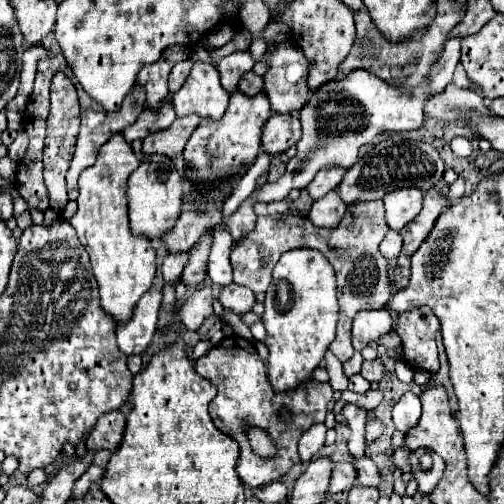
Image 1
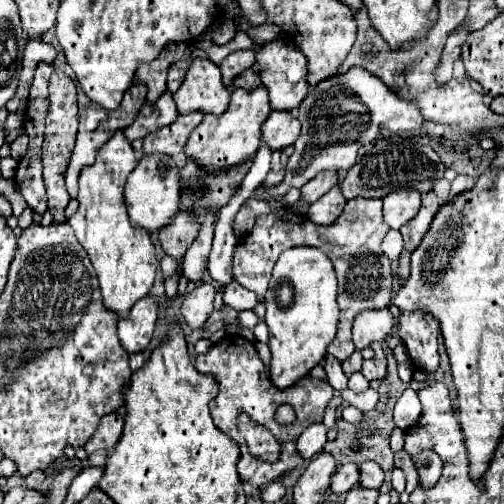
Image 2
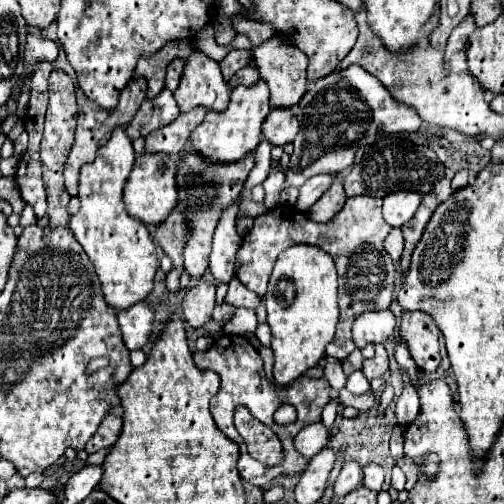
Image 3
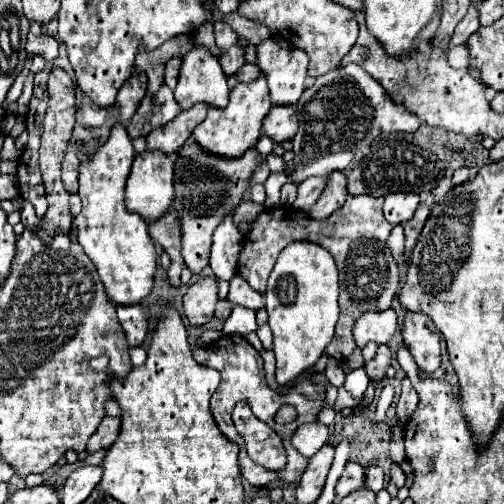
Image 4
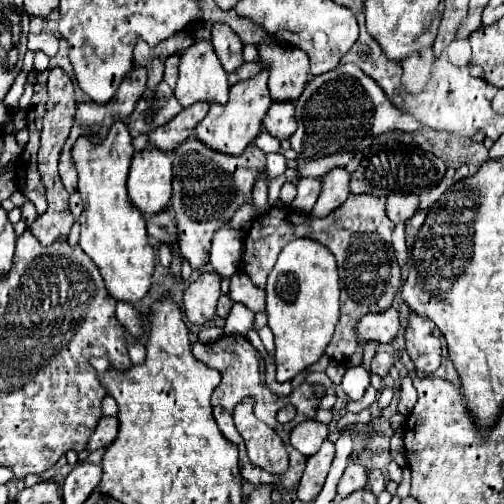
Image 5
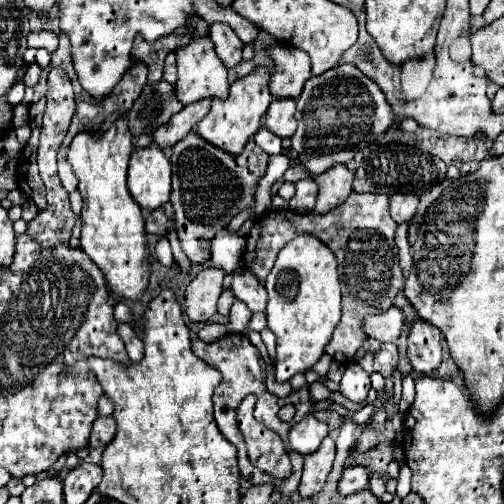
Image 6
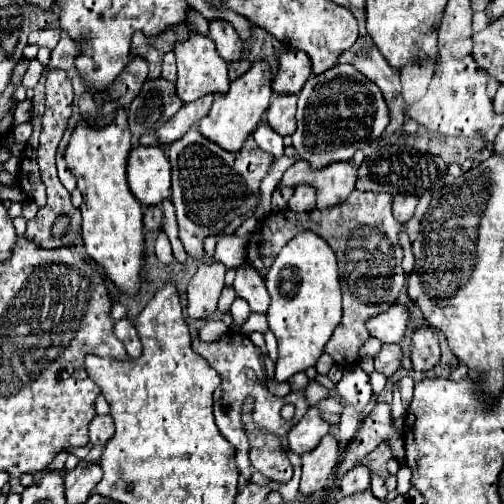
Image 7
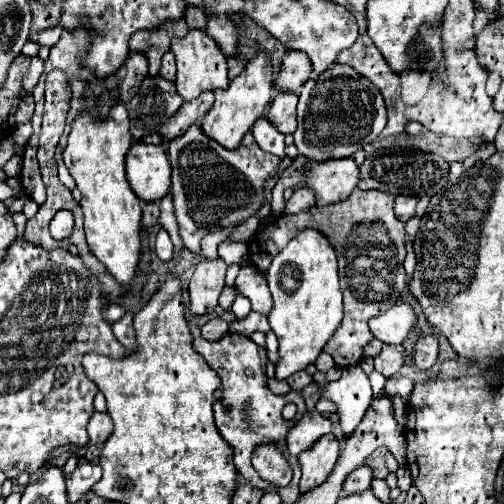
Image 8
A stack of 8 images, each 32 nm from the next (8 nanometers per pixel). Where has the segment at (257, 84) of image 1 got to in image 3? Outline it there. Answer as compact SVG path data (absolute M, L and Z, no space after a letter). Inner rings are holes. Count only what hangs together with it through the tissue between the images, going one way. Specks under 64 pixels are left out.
M244 66L242 70L238 70L228 82L232 86L238 86L238 84L244 84L244 86L250 86L254 82L260 80L260 74L258 74L258 68L256 66Z

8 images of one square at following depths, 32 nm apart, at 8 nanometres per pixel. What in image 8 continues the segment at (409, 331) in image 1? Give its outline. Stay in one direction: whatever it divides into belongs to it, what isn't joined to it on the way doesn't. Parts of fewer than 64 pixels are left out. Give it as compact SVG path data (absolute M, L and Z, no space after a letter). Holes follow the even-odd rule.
M426 334L420 336L420 340L416 342L416 350L414 350L414 364L420 370L430 368L438 358L438 340L434 334Z

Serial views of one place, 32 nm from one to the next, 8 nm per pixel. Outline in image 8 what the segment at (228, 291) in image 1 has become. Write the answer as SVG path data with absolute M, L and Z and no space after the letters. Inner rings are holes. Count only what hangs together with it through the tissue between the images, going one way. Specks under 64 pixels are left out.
M248 264L240 270L238 278L236 278L236 288L250 298L252 302L252 310L268 316L268 312L272 310L272 294L268 292L268 284L266 278L260 270L256 270L256 266Z

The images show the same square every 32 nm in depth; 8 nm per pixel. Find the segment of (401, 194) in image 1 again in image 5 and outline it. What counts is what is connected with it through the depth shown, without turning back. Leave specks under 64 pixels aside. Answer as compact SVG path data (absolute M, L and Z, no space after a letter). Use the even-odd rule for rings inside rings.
M392 194L392 196L388 196L386 212L394 224L408 222L416 214L416 208L418 208L418 196L414 196L414 194Z

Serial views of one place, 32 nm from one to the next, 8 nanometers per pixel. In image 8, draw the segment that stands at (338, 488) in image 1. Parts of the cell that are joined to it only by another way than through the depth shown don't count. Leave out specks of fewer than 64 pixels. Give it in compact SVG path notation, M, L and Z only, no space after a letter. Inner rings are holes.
M360 466L356 468L344 482L344 494L356 494L356 492L364 492L370 488L374 480L374 470L370 466Z

